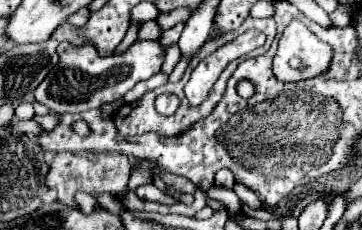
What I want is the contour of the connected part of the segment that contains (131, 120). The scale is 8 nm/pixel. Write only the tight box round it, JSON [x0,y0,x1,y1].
[114,55,248,135]

